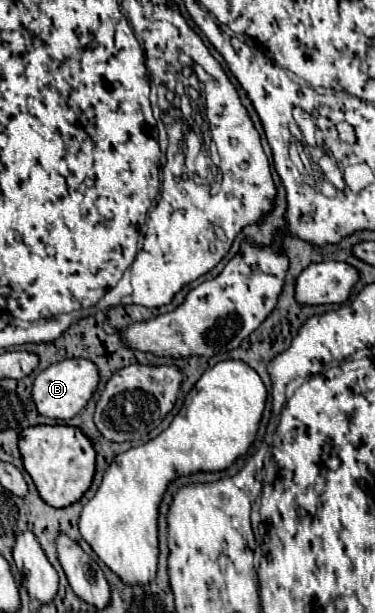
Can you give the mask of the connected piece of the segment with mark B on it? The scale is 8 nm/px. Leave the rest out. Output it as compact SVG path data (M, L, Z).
M65 359L59 363L49 365L45 371L41 371L33 381L33 403L37 411L43 417L57 419L57 421L69 421L73 419L93 397L93 391L99 383L97 367L87 359Z

